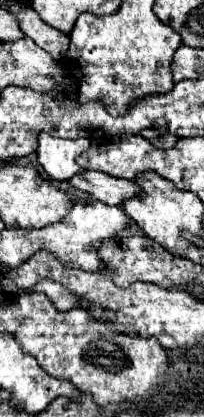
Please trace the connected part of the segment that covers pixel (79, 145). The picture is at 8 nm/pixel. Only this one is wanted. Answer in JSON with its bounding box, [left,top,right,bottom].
[38,134,90,182]

